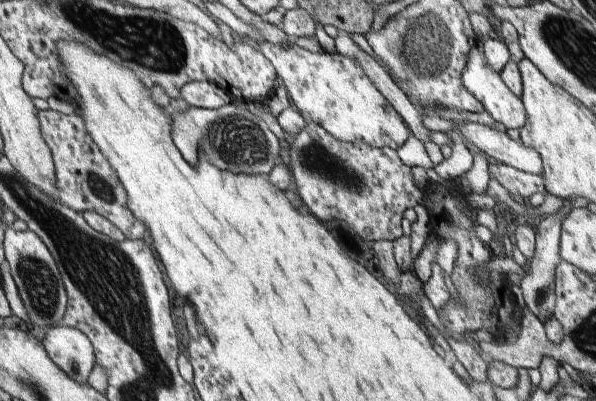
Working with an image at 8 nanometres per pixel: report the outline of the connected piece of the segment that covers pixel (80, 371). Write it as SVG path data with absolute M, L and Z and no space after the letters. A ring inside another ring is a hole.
M52 326L41 341L52 361L74 381L86 384L96 365L95 349L89 337L70 326Z

